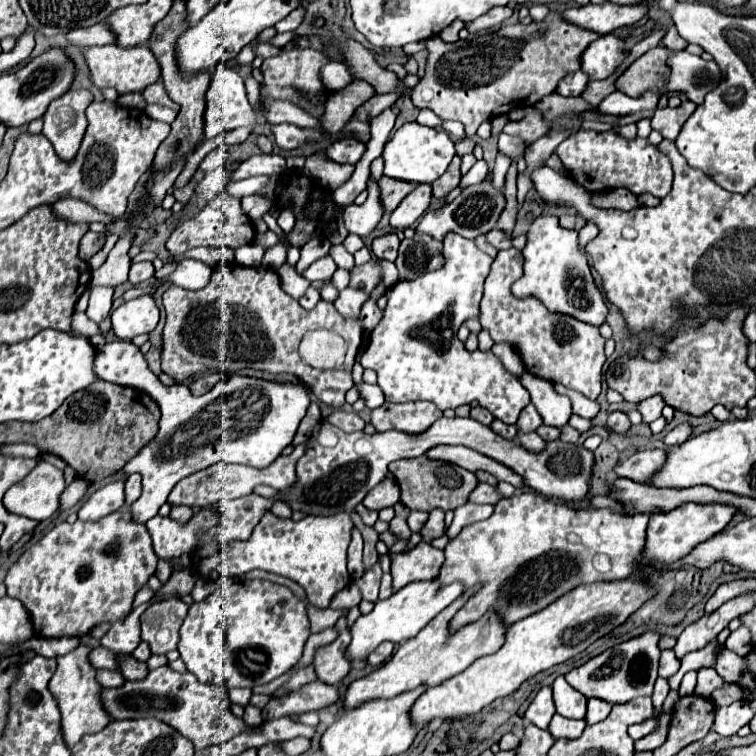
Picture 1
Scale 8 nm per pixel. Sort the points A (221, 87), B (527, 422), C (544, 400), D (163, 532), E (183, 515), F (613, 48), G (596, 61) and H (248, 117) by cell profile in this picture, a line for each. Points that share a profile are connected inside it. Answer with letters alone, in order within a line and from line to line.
A H
B
C
D
E
F G

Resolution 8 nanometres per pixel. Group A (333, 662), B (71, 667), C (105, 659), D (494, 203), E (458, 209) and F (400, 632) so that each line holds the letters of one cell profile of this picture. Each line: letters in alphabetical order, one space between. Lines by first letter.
A
B
C
D E
F

